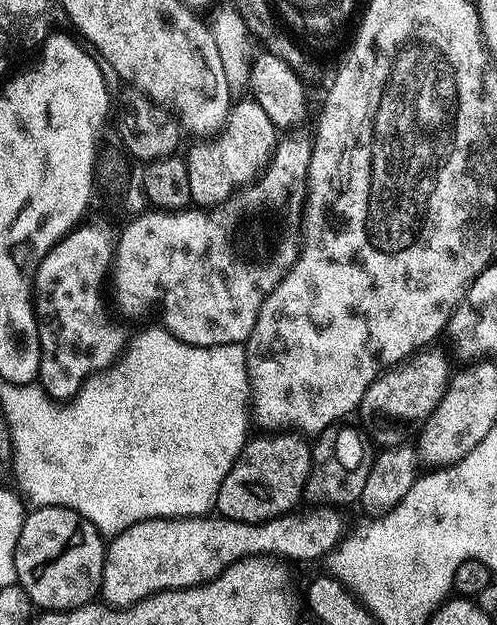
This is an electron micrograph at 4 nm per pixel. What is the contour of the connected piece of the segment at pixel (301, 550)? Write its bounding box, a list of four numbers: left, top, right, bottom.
[102,506,345,606]

